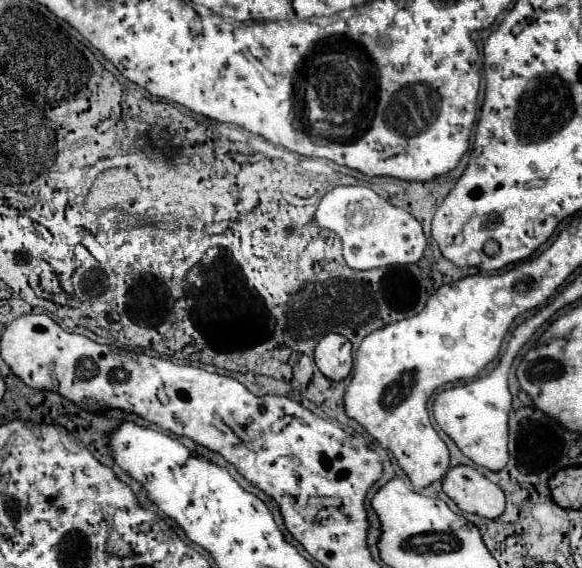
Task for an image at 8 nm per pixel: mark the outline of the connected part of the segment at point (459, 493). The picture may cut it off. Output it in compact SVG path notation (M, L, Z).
M458 465L444 477L444 493L466 513L496 519L506 509L502 489L474 467Z

